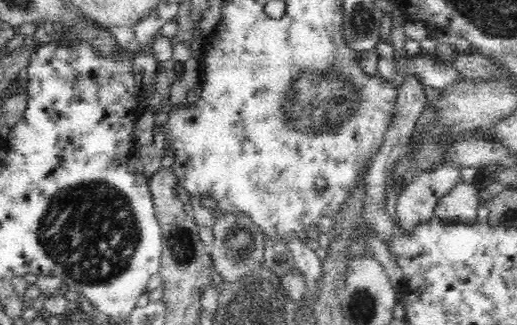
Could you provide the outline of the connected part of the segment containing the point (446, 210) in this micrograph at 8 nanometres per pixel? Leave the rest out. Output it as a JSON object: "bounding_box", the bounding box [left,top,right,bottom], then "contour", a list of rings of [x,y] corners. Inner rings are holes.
{"bounding_box":[433,181,479,224],"contour":[[[461,181],[437,203],[433,216],[444,223],[473,224],[479,216],[479,189],[474,183]]]}

